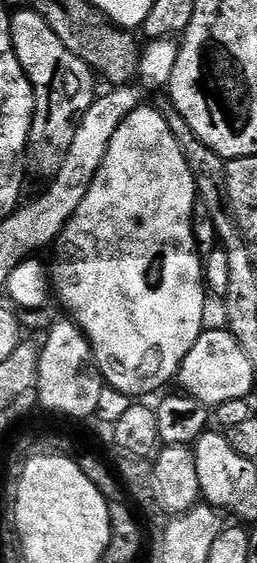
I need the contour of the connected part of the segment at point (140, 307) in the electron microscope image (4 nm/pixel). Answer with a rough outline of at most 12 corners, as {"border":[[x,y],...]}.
{"border":[[120,122],[52,245],[103,381],[142,398],[204,331],[192,171]]}

